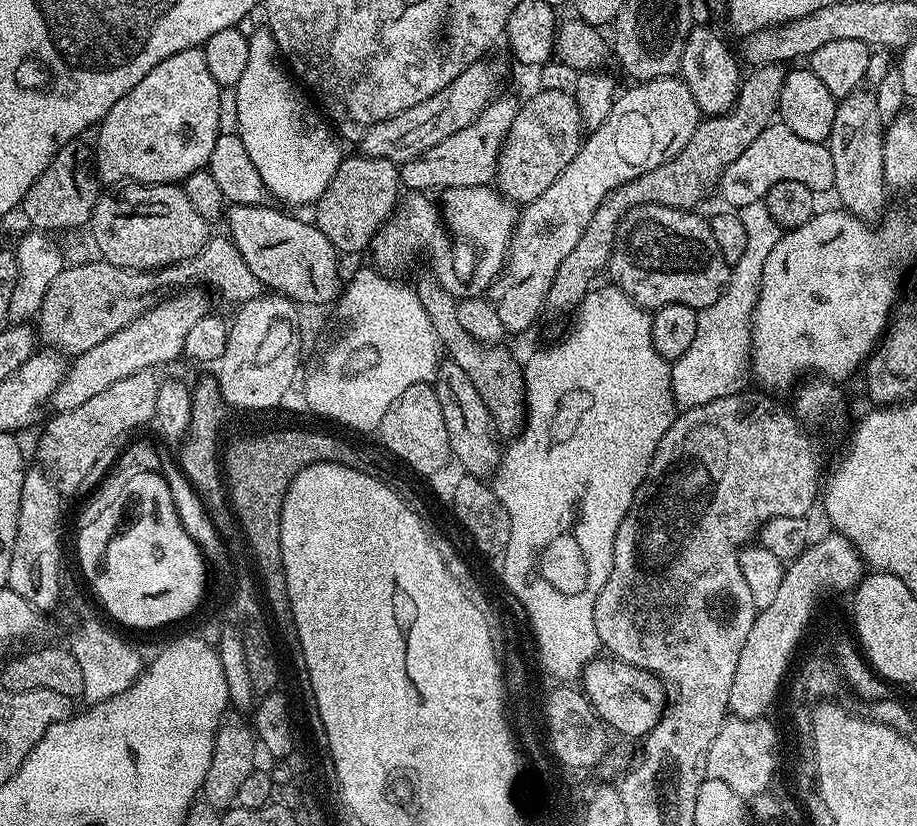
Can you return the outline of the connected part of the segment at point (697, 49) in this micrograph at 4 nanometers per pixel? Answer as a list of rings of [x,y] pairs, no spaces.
[[[694,26],[692,29],[689,30],[689,37],[686,38],[686,46],[682,50],[682,62],[680,63],[680,70],[678,73],[679,79],[684,81],[684,84],[689,87],[690,93],[694,96],[694,102],[697,103],[697,106],[700,108],[701,113],[704,116],[723,116],[724,113],[729,112],[731,108],[734,107],[736,104],[736,95],[740,92],[740,82],[742,79],[742,71],[740,72],[741,65],[738,63],[736,65],[736,60],[732,57],[732,52],[728,49],[728,44],[726,41],[723,40],[722,37],[719,36],[716,32],[711,32],[710,27],[708,26]]]

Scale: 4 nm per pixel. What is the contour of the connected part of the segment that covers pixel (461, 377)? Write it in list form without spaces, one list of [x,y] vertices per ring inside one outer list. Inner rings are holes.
[[[451,362],[441,363],[437,368],[434,387],[438,403],[442,406],[442,418],[446,418],[446,434],[454,460],[464,467],[461,469],[469,476],[491,477],[501,464],[502,444],[492,427],[490,410],[486,402],[482,402],[482,394],[474,390],[466,370]]]

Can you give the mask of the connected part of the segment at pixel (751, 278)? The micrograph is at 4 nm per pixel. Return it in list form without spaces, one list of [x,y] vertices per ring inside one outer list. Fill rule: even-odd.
[[[764,202],[751,204],[739,209],[742,227],[746,230],[746,250],[742,258],[731,265],[728,287],[710,306],[699,309],[698,331],[694,342],[690,342],[682,358],[671,361],[672,397],[676,399],[677,409],[706,406],[714,398],[737,396],[750,384],[750,361],[752,358],[752,312],[756,309],[762,270],[770,258],[770,250],[780,241],[782,228],[771,217]]]

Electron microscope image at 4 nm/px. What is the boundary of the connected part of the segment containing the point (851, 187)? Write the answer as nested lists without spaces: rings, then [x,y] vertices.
[[[861,86],[837,103],[834,126],[830,126],[826,141],[830,158],[834,158],[832,188],[840,199],[837,200],[839,207],[846,212],[853,212],[859,220],[865,222],[879,221],[885,211],[883,208],[886,185],[882,166],[885,127],[876,109],[875,91]]]

